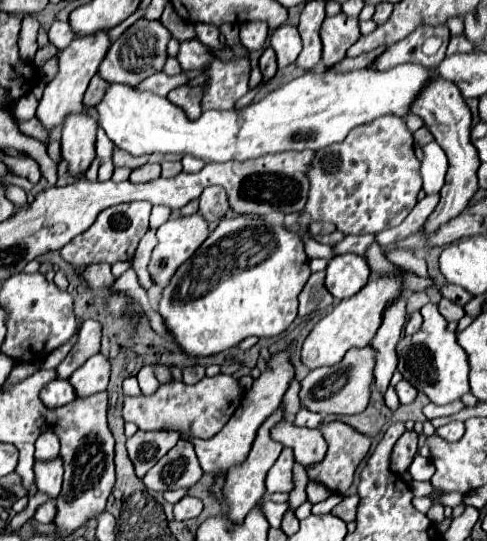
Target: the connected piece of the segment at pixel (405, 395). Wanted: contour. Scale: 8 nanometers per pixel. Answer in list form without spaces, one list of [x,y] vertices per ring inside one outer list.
[[[402,379],[394,389],[396,389],[396,393],[398,393],[398,397],[400,397],[400,403],[402,403],[402,405],[412,403],[412,401],[416,399],[416,393],[418,393],[418,391],[416,391],[416,387],[412,387],[406,379]]]

